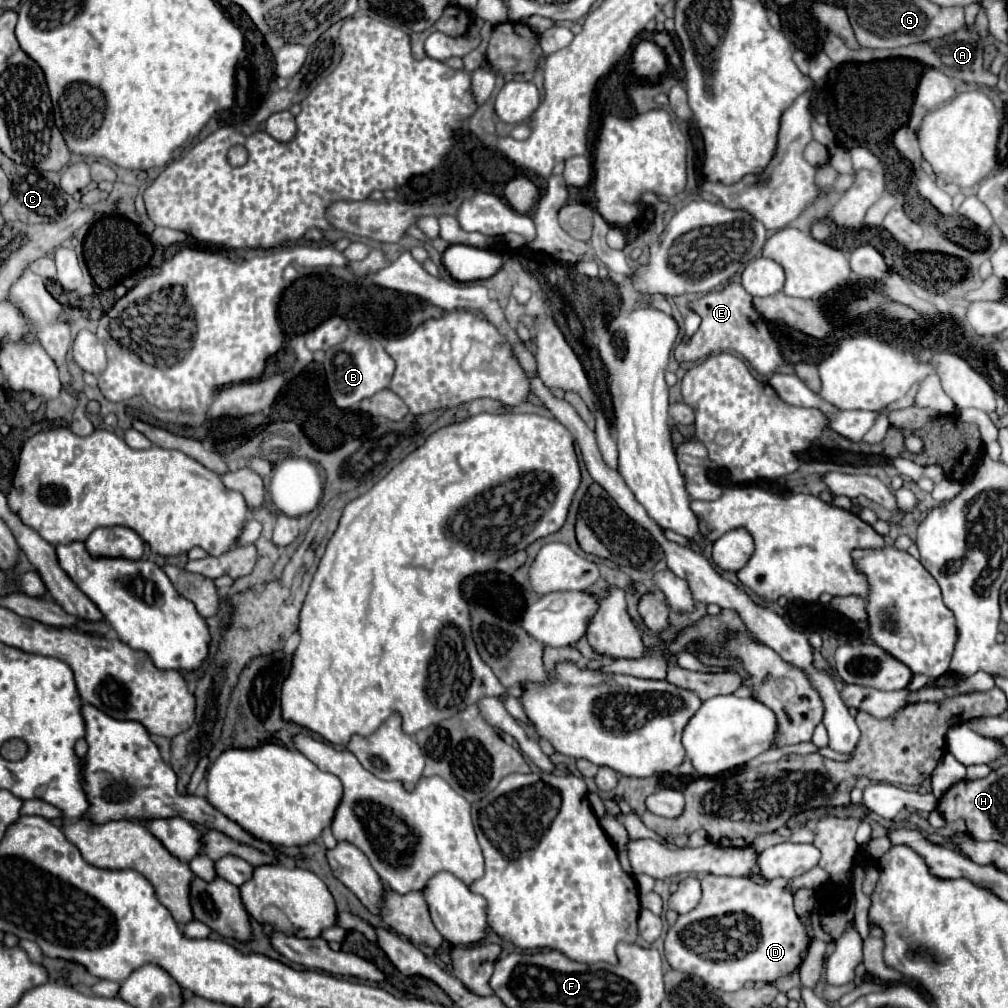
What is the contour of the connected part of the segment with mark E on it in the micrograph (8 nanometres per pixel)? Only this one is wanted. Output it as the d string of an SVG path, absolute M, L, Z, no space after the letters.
M729 283L721 291L711 291L695 301L689 301L687 307L701 317L701 325L691 335L689 343L685 341L677 343L677 347L673 349L675 359L677 361L699 361L713 353L729 351L729 353L737 353L743 359L747 359L749 365L761 375L775 373L777 367L783 363L783 355L781 355L779 343L773 339L769 327L765 325L765 319L755 311L751 301L753 301L751 295L739 283Z

